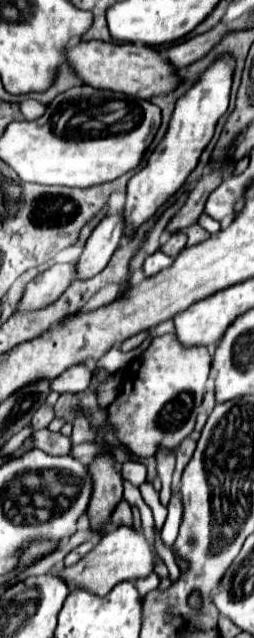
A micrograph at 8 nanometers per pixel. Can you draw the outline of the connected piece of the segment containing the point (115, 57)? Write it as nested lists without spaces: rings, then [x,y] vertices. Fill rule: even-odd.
[[[79,41],[73,47],[67,47],[65,61],[73,67],[77,77],[91,87],[97,89],[113,89],[125,91],[127,95],[151,99],[153,95],[165,95],[173,91],[179,83],[177,71],[169,67],[169,63],[147,45],[133,43],[105,43],[105,41]]]

